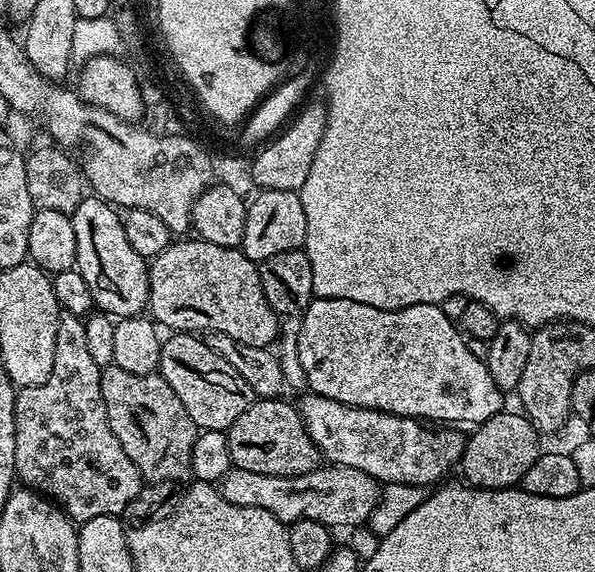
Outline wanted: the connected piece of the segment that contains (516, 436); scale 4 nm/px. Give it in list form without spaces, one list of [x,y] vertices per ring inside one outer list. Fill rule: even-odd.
[[[502,411],[496,413],[491,419],[480,422],[476,426],[477,429],[472,434],[468,434],[465,442],[465,450],[459,462],[459,470],[466,482],[475,489],[512,489],[520,486],[523,475],[527,475],[527,471],[535,464],[535,459],[539,459],[543,452],[543,437],[538,433],[535,426],[529,422],[524,412],[508,413]]]

